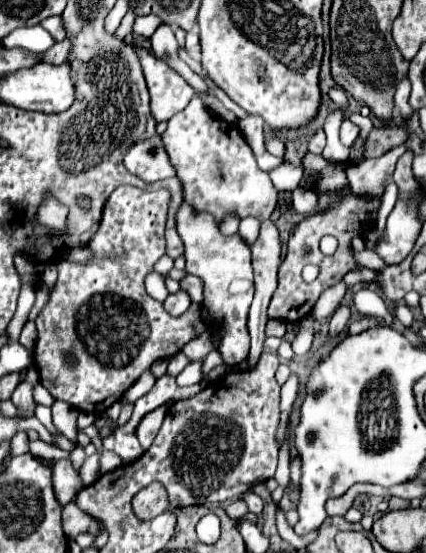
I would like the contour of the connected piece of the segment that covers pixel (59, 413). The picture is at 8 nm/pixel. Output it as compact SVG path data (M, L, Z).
M54 402L54 406L52 406L52 424L70 442L74 442L74 446L78 446L78 438L76 438L78 436L76 416L78 416L78 410L74 410L74 406L70 406L66 402Z

